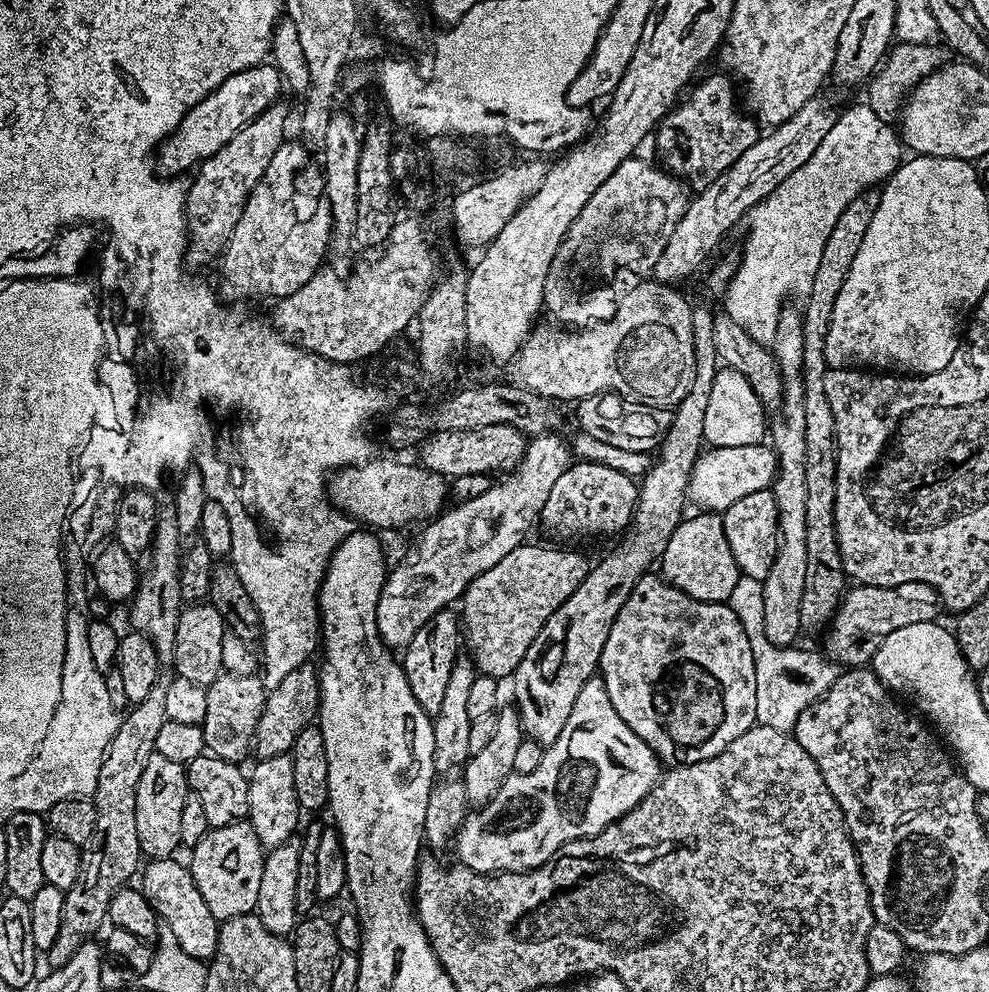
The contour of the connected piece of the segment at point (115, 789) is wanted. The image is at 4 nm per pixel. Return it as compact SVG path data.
M161 515L156 521L156 532L152 536L150 545L150 557L152 565L148 569L143 569L136 586L136 595L130 601L132 607L132 624L135 631L143 633L154 646L158 654L161 667L160 677L154 682L154 690L142 698L142 702L131 705L123 713L118 730L110 742L108 752L104 755L102 766L98 770L98 786L94 793L94 803L96 805L96 829L91 838L93 845L100 844L97 848L89 847L82 855L82 866L78 874L78 882L70 886L70 890L64 894L64 905L62 906L62 927L58 930L58 938L54 940L54 946L46 954L46 960L52 968L61 968L78 950L78 946L89 943L92 936L100 927L105 927L108 918L108 907L110 898L116 893L117 888L125 887L132 875L137 875L138 869L142 864L142 853L138 842L138 825L134 823L134 802L138 794L138 778L142 778L142 770L146 770L146 762L150 762L150 754L154 751L158 742L158 734L162 731L166 714L166 690L170 687L174 672L171 667L176 659L176 635L178 634L178 618L182 611L182 601L180 598L180 568L182 563L182 537L178 534L178 526L171 515Z

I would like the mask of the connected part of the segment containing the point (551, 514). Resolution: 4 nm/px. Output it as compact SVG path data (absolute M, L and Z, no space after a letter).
M576 462L566 470L566 474L562 474L562 478L558 478L558 482L554 482L554 490L550 490L550 498L546 498L539 523L542 526L544 524L550 533L562 538L621 533L631 525L638 492L637 481L622 474L622 470Z

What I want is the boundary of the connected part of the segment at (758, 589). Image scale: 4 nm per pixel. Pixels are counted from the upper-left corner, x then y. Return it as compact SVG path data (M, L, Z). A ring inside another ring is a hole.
M741 575L738 586L734 586L727 603L738 614L740 624L746 630L746 638L750 638L750 650L754 650L756 724L765 724L779 732L791 733L798 722L798 714L802 714L806 706L810 706L831 690L838 668L819 651L803 652L800 646L781 646L768 641L762 618L763 589L761 581Z

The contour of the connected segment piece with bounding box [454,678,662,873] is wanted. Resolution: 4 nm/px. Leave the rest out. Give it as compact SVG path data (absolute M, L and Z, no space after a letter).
M599 678L588 680L586 686L582 686L582 694L578 694L578 702L574 702L574 710L570 710L570 718L566 718L566 726L562 726L562 734L558 734L553 744L547 745L542 762L538 762L535 770L530 770L530 774L513 772L506 778L506 782L502 782L494 798L490 798L479 810L469 811L465 816L464 825L454 841L454 849L456 848L457 854L460 855L457 856L459 863L475 872L529 872L530 869L542 866L547 860L551 860L556 855L556 851L566 842L593 836L606 830L606 826L621 820L630 810L634 810L634 806L638 806L638 802L642 802L642 798L646 798L646 794L650 794L652 787L660 781L661 775L660 757L652 752L646 742L642 742L642 738L638 738L638 734L634 734L634 730L630 730L630 726L626 726L626 722L622 722L622 718L618 718L618 710L614 710L614 702L610 702L610 694L606 694L604 681Z

